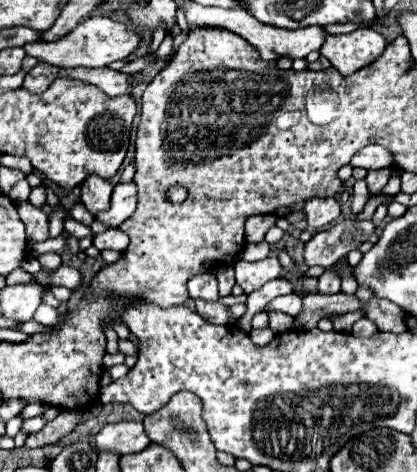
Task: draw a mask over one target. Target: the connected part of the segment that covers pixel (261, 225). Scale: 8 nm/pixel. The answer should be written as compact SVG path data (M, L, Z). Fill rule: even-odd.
M252 216L246 220L246 240L248 242L262 242L264 234L270 226L276 224L276 216Z

